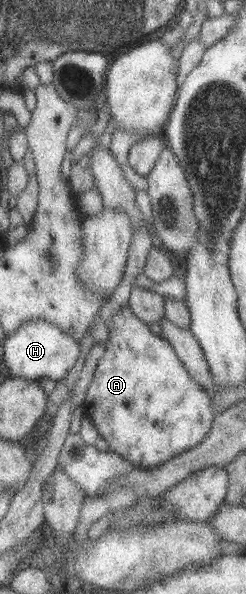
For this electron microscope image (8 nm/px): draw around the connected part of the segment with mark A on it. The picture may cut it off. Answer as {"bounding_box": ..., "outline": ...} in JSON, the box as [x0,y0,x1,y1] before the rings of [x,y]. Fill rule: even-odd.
{"bounding_box":[81,306,215,468],"outline":[[[127,306],[112,314],[105,324],[108,329],[105,349],[94,366],[81,406],[100,438],[108,445],[107,450],[120,456],[124,462],[134,464],[135,468],[151,468],[200,444],[213,422],[211,395],[215,389],[202,389],[202,385],[196,384],[180,364],[170,344],[160,334],[153,335],[147,324],[140,322]]]}

